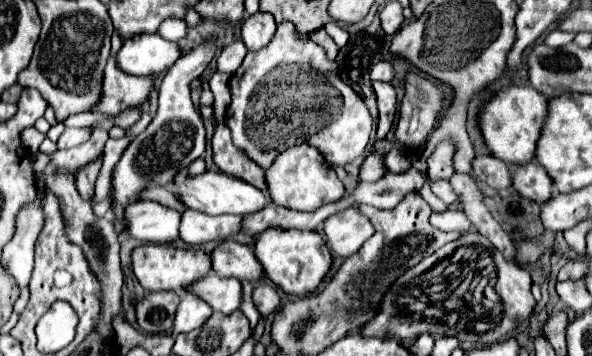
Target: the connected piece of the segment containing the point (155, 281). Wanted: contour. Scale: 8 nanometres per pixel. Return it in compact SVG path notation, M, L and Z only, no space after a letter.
M142 244L132 250L132 272L140 282L140 286L148 292L158 292L158 290L182 292L186 284L210 272L210 256L204 250L176 248L172 244Z

